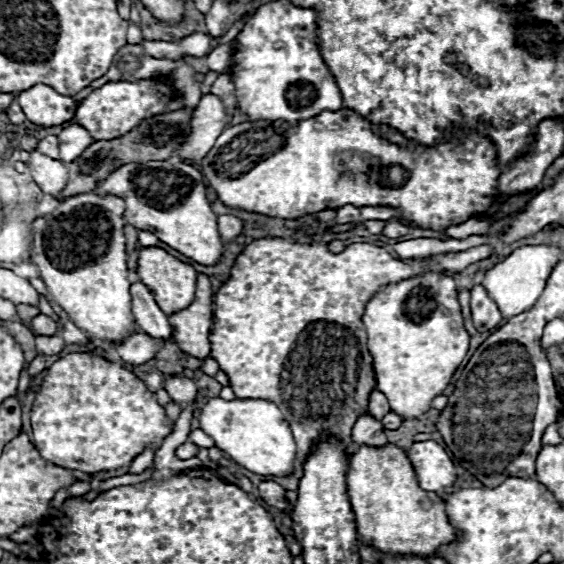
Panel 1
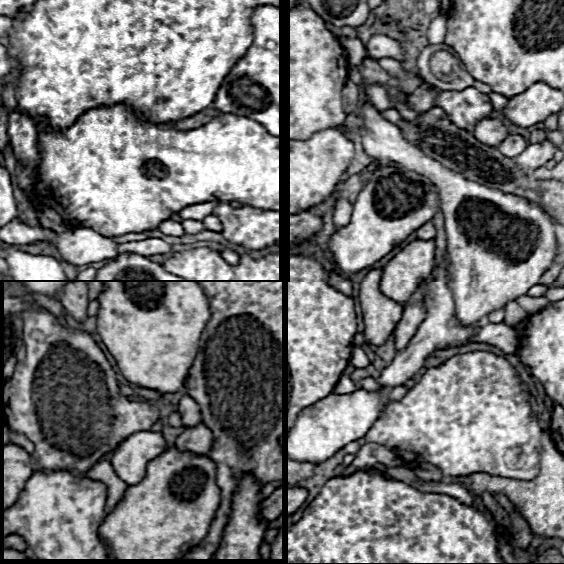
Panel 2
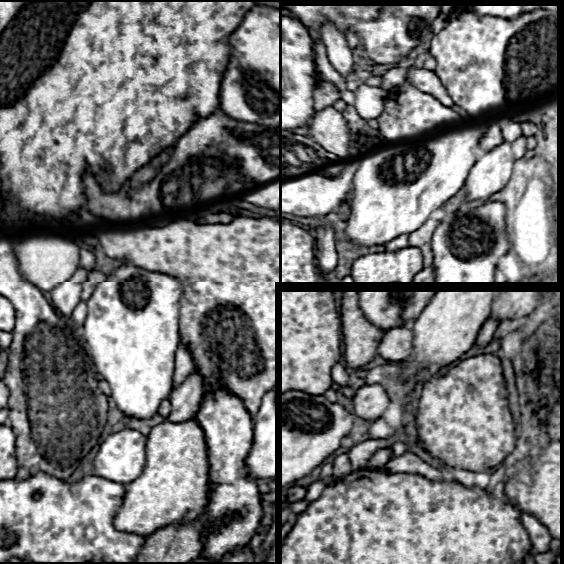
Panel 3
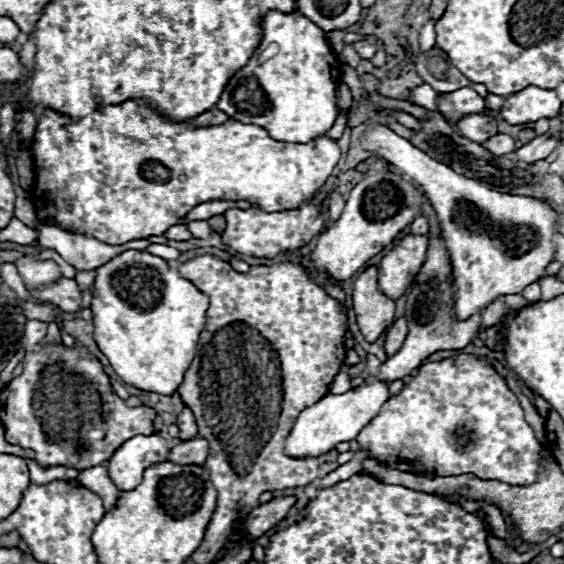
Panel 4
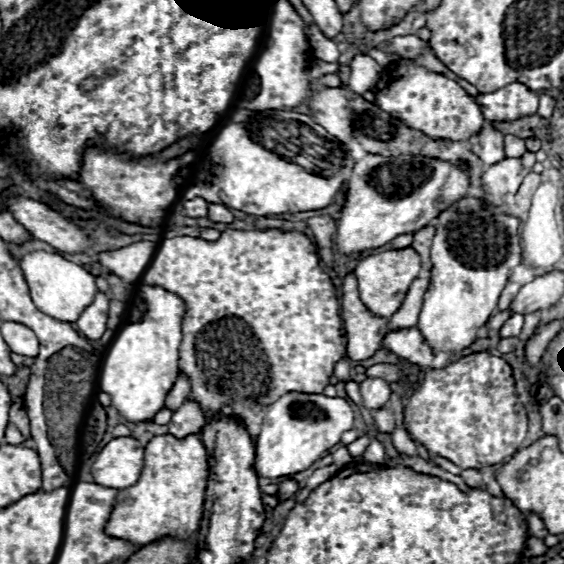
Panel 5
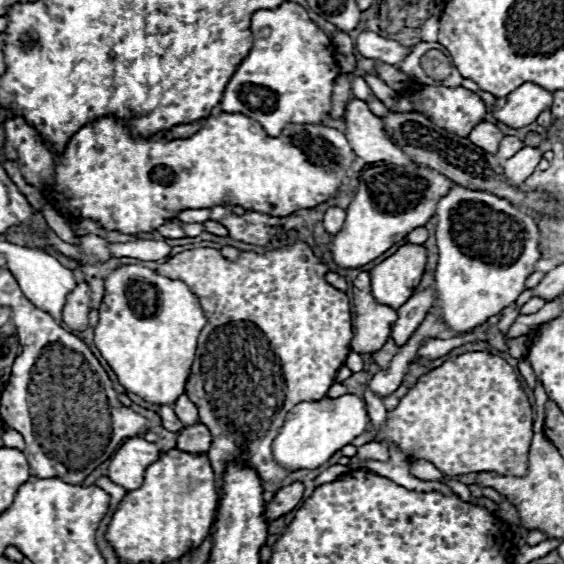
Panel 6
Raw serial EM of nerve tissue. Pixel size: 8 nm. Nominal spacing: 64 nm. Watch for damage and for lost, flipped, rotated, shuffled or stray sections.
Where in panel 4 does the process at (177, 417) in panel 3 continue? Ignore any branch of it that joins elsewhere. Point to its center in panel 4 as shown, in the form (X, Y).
(196, 451)

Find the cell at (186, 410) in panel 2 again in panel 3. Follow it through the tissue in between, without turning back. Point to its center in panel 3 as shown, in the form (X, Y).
(185, 364)

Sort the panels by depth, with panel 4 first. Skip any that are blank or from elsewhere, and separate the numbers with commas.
4, 2, 6, 1, 5, 3

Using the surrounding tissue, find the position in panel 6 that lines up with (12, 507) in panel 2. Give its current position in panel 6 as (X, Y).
(9, 513)

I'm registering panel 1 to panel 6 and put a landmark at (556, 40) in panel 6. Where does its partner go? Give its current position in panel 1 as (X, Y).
(7, 40)

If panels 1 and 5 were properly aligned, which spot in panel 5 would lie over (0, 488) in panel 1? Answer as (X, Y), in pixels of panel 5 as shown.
(560, 487)

